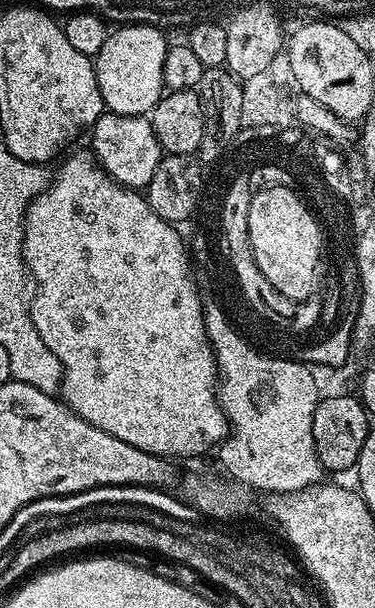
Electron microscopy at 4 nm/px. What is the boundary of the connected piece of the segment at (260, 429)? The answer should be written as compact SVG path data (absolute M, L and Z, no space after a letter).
M216 315L204 318L206 336L218 364L218 401L226 413L228 433L217 447L229 477L251 491L291 494L323 481L324 471L312 440L312 416L320 401L315 371L287 357L267 361L255 357Z

